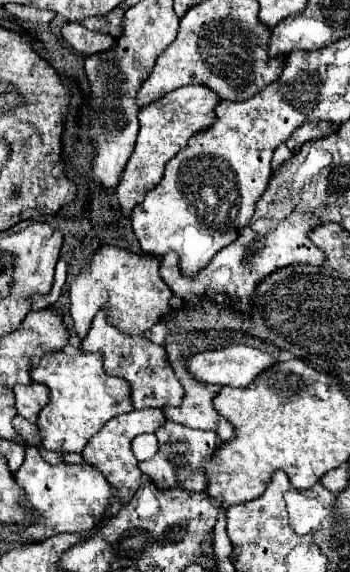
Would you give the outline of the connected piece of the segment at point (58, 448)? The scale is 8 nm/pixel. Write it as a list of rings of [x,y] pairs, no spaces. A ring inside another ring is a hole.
[[[76,350],[72,354],[68,352],[50,352],[42,358],[40,366],[32,370],[32,380],[46,384],[50,388],[50,404],[40,412],[38,416],[38,430],[42,436],[42,446],[52,452],[82,452],[86,442],[114,416],[118,414],[128,414],[134,410],[132,398],[130,398],[130,386],[122,378],[112,378],[106,376],[102,368],[102,354],[100,352],[82,352]]]

